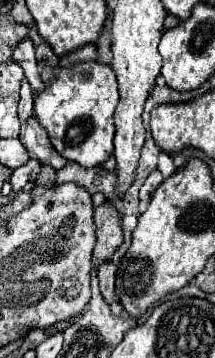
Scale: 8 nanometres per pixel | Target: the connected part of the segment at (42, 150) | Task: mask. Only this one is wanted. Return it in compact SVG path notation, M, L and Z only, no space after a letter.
M31 115L31 119L27 119L21 125L21 133L19 133L21 143L25 145L25 149L29 151L31 159L37 159L43 165L51 165L53 169L61 169L67 165L67 159L63 159L53 145L49 143L49 135L47 131L41 127L39 119L35 115Z

